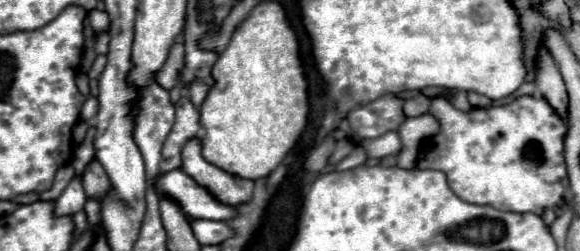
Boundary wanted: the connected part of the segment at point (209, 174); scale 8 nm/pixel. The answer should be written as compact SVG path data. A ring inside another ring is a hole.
M189 140L183 148L183 172L187 172L199 186L207 188L211 196L221 198L221 204L239 206L251 200L253 194L253 182L243 180L239 176L231 176L223 172L221 168L209 164L201 156L201 144L199 140Z

